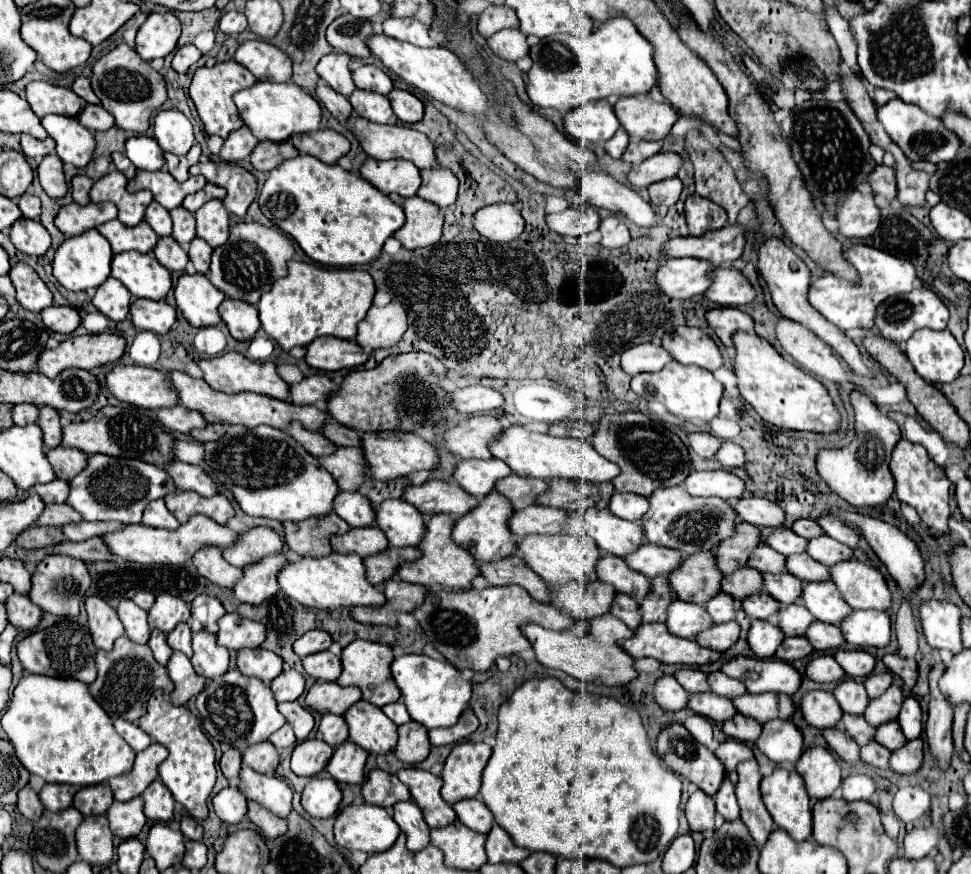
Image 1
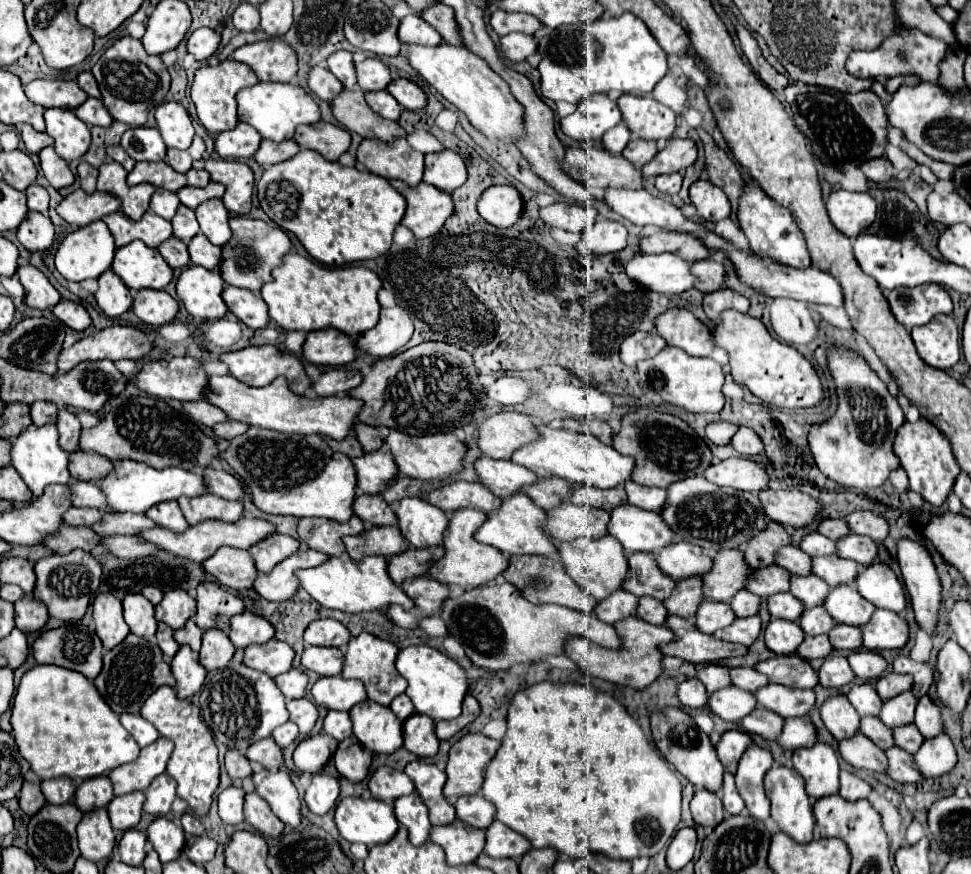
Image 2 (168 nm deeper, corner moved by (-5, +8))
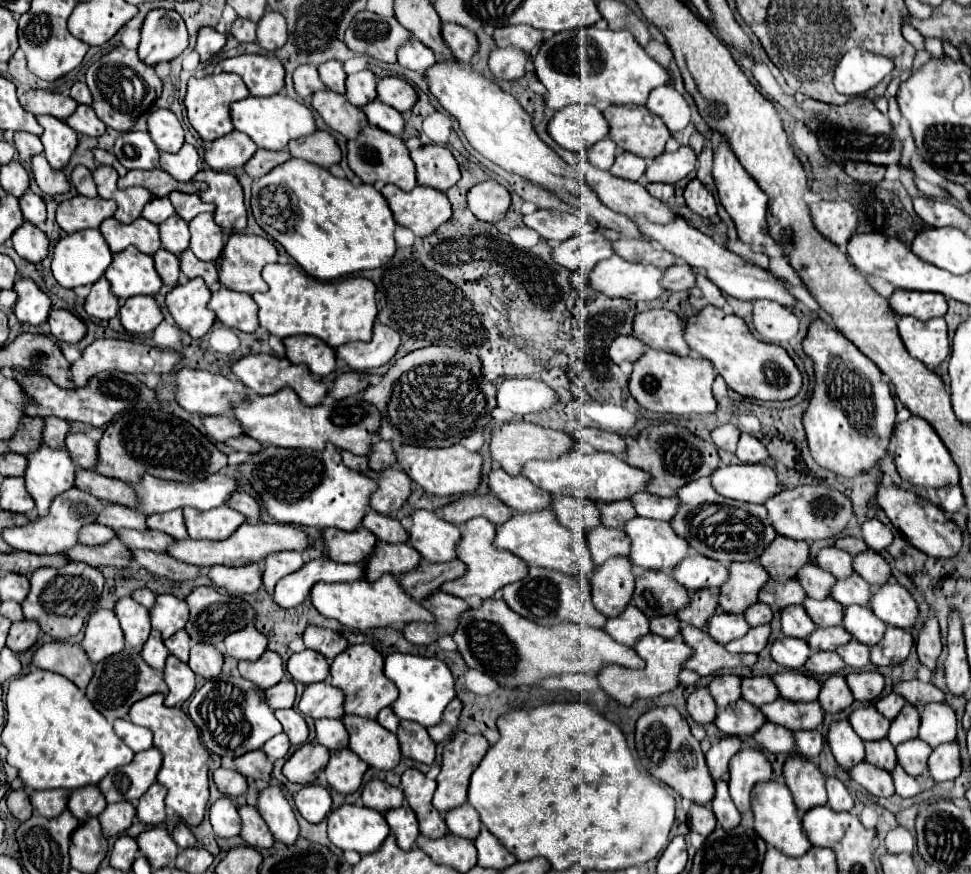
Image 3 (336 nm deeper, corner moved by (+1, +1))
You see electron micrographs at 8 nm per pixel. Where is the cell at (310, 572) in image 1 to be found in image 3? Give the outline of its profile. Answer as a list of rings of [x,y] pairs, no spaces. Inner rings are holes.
[[[384,575],[374,583],[366,579],[360,579],[354,583],[316,583],[316,587],[310,593],[310,599],[324,617],[336,619],[344,627],[358,629],[358,631],[390,627],[394,623],[396,625],[408,625],[414,621],[432,623],[434,619],[434,615],[426,607],[422,607],[406,591],[402,591],[398,579],[392,575]]]

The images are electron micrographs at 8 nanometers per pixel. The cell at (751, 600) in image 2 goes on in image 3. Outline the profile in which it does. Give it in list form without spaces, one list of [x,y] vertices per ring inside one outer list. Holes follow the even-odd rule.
[[[756,603],[756,605],[752,605],[746,613],[744,613],[744,617],[746,617],[746,621],[754,627],[754,625],[768,625],[770,621],[772,621],[772,617],[774,617],[774,611],[772,611],[772,607],[768,607],[766,603]]]

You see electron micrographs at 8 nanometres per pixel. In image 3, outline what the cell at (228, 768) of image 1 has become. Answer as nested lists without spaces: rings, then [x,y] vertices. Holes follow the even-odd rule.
[[[220,767],[220,769],[214,771],[212,777],[214,777],[214,783],[216,783],[218,791],[228,795],[230,799],[240,797],[240,795],[246,793],[246,779],[234,769],[222,769]]]

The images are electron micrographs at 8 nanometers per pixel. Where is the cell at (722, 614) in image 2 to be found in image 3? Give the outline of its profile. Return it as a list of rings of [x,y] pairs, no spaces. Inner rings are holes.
[[[724,611],[714,613],[714,617],[706,625],[706,633],[710,633],[710,637],[720,645],[726,645],[734,639],[744,637],[748,629],[750,625],[744,619],[744,615],[734,615],[734,613],[724,613]]]

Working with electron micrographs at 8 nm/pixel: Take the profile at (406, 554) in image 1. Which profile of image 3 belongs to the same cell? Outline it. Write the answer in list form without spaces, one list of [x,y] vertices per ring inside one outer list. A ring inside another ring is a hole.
[[[454,559],[448,563],[430,563],[430,565],[428,561],[422,561],[414,571],[404,573],[398,581],[404,587],[404,591],[412,595],[412,599],[422,601],[432,593],[436,593],[442,587],[442,583],[458,579],[464,573],[466,573],[466,567],[460,559]],[[418,585],[420,585],[420,591],[416,591]]]

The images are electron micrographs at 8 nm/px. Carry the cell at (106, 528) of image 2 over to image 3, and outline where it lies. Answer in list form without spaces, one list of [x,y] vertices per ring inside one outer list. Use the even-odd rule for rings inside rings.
[[[124,529],[116,533],[132,551],[136,549],[150,549],[156,553],[168,553],[168,547],[172,543],[176,543],[174,539],[170,539],[170,535],[162,533],[162,531],[134,531],[134,529]]]

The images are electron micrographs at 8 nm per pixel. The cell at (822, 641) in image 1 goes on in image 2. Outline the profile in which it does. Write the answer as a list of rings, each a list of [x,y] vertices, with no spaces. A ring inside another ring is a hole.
[[[836,624],[830,632],[828,632],[830,644],[836,650],[858,650],[862,648],[862,630],[856,626],[848,626],[848,624]]]

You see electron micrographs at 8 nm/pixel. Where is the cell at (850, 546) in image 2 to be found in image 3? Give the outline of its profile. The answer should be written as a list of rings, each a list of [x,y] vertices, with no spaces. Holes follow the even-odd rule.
[[[866,551],[866,553],[856,555],[854,567],[856,567],[856,573],[874,587],[882,587],[892,577],[890,563],[880,553],[874,553],[874,551]]]

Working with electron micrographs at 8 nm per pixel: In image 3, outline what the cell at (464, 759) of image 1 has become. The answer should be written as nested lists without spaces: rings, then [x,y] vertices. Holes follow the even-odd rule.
[[[456,731],[454,737],[444,745],[444,753],[442,753],[442,767],[440,773],[436,777],[438,789],[434,793],[434,807],[446,815],[450,809],[460,807],[466,803],[466,793],[468,793],[468,783],[470,783],[470,775],[474,773],[474,769],[478,767],[478,763],[482,761],[482,757],[488,751],[488,741],[482,735],[468,735],[466,731]]]

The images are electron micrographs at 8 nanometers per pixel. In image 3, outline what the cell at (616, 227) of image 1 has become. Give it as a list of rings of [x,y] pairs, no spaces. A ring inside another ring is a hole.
[[[600,231],[570,237],[556,249],[552,249],[552,259],[570,271],[576,269],[590,271],[598,261],[608,259],[612,255],[614,255],[612,245]]]

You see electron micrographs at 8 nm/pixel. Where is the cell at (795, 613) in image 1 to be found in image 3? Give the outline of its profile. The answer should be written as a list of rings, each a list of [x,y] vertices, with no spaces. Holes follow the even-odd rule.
[[[818,627],[806,641],[812,651],[836,651],[836,647],[848,643],[850,639],[852,635],[848,635],[844,627],[828,627],[828,629]]]

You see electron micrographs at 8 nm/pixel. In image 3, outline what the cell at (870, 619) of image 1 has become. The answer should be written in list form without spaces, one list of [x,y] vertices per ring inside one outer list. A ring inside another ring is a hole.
[[[886,627],[884,639],[870,649],[872,663],[878,667],[888,667],[888,665],[900,665],[908,655],[914,645],[914,637],[906,629],[896,629],[896,627]]]

